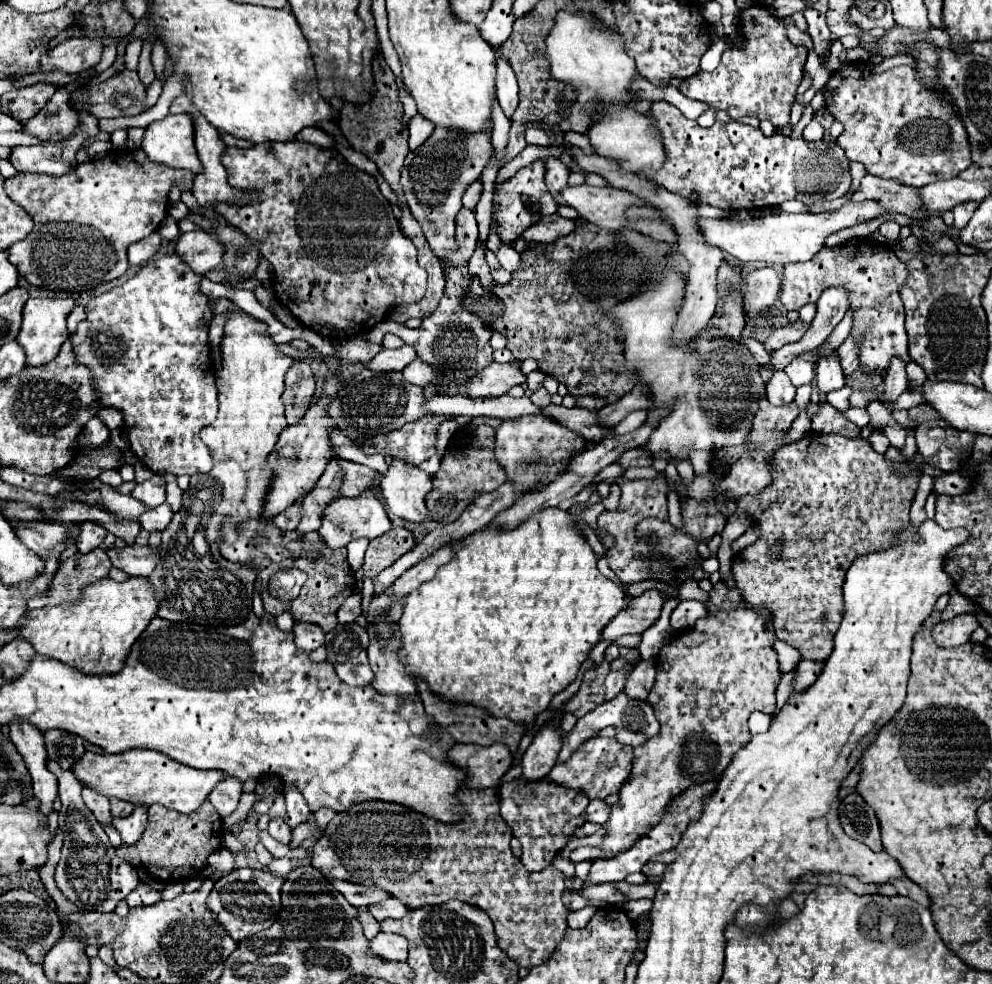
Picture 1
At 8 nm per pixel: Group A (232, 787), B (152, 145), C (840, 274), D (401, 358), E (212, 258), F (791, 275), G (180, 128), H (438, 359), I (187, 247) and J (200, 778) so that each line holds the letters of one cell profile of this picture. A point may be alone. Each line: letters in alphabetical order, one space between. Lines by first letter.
A
B G
C F
D
E I
H
J

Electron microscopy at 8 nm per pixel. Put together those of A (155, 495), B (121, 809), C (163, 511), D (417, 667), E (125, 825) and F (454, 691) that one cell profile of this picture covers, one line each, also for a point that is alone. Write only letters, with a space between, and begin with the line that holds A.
A
B
C
D F
E

